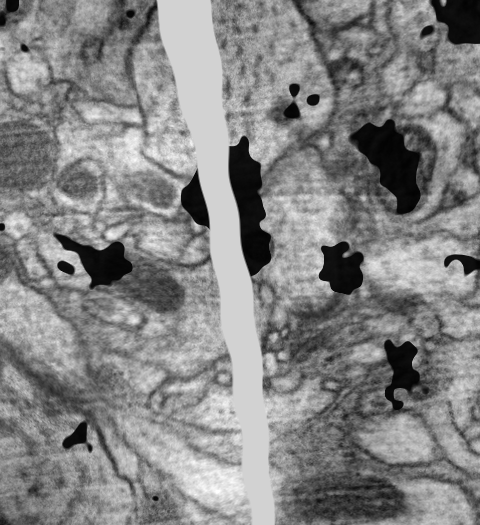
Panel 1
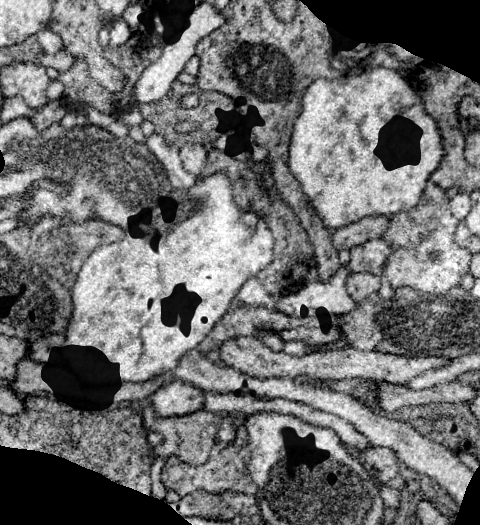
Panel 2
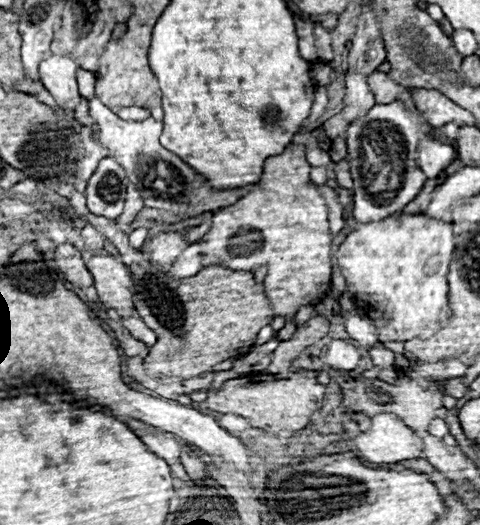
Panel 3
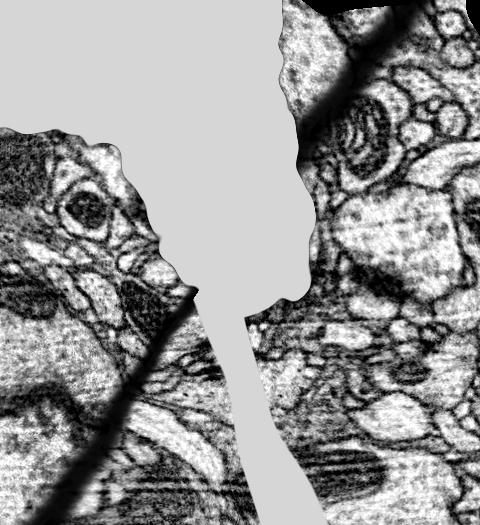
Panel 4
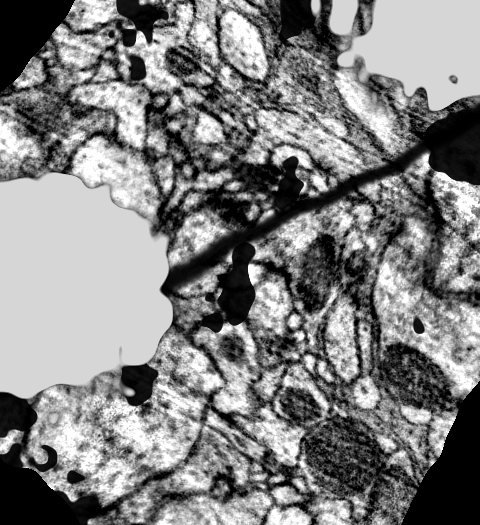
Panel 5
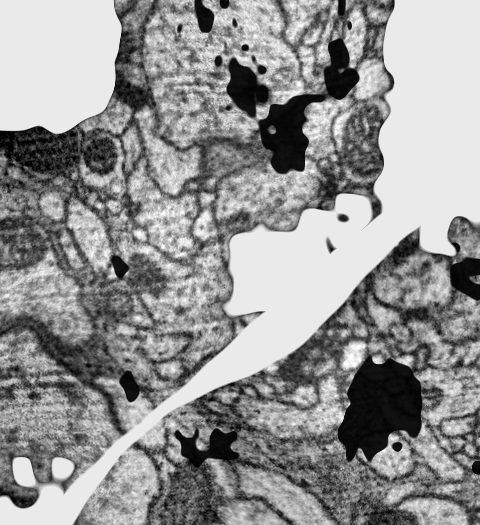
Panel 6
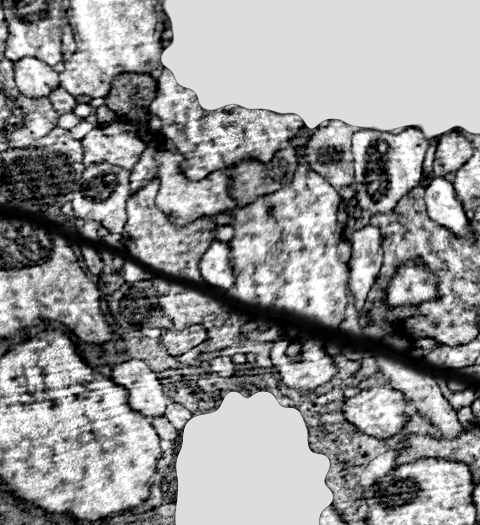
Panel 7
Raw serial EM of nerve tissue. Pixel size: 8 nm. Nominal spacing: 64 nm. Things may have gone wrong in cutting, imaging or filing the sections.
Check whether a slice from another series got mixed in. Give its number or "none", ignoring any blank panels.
2

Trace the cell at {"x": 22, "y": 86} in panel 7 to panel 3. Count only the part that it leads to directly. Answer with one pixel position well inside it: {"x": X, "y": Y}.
{"x": 59, "y": 74}

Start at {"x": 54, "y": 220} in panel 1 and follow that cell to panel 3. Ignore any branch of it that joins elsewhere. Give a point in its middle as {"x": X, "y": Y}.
{"x": 93, "y": 242}

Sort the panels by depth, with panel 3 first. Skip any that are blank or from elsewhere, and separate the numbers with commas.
3, 4, 1, 5, 6, 7

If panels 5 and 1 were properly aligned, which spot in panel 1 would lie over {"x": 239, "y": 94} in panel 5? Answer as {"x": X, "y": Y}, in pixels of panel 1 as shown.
{"x": 361, "y": 397}

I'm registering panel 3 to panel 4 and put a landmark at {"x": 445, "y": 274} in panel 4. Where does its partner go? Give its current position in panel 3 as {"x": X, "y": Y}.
{"x": 423, "y": 309}

